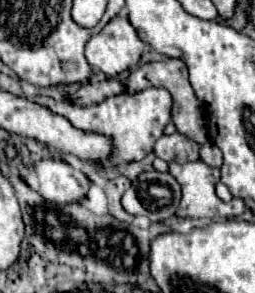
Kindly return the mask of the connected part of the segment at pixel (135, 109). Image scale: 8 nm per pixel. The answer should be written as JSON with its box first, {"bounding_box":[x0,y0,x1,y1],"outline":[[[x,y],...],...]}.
{"bounding_box":[35,88,173,164],"outline":[[[145,88],[143,92],[135,92],[135,94],[124,92],[111,96],[105,102],[91,108],[69,104],[67,100],[57,102],[53,98],[41,98],[41,96],[37,96],[35,102],[69,118],[69,122],[75,128],[109,136],[113,140],[113,154],[109,158],[109,164],[117,164],[123,160],[125,162],[143,160],[149,152],[153,152],[153,146],[161,138],[163,128],[171,122],[171,106],[173,106],[171,94],[165,88]]]}

